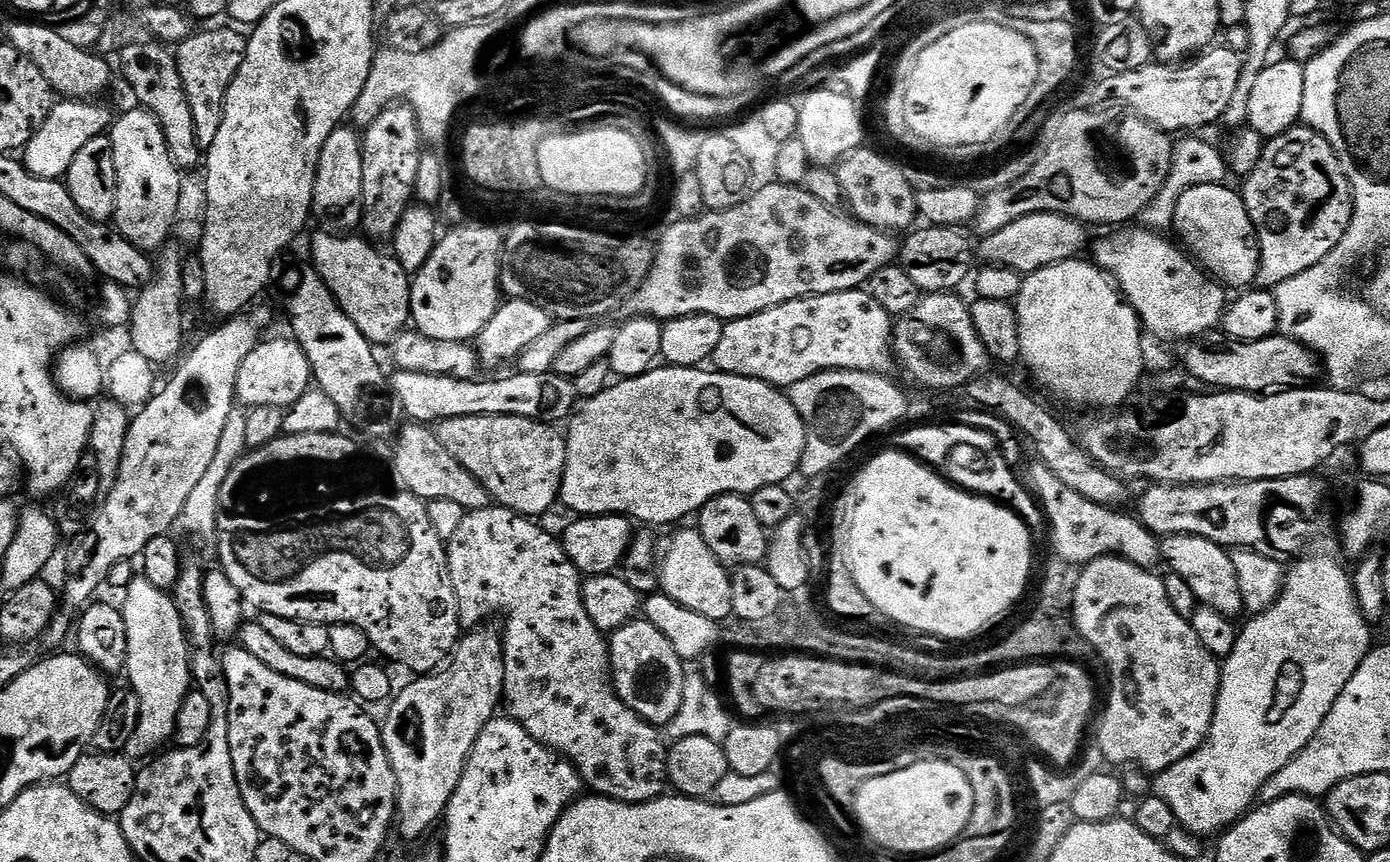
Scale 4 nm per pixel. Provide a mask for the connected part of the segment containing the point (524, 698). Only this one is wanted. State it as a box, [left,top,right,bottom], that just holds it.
[446,506,669,804]

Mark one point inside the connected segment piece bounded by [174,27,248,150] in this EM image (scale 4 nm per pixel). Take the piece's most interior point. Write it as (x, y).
(208, 62)

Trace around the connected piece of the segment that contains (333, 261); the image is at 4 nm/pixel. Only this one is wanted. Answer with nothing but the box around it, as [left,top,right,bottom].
[311,232,412,346]

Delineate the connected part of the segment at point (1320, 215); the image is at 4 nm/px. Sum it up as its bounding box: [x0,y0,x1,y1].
[1242,126,1352,290]

